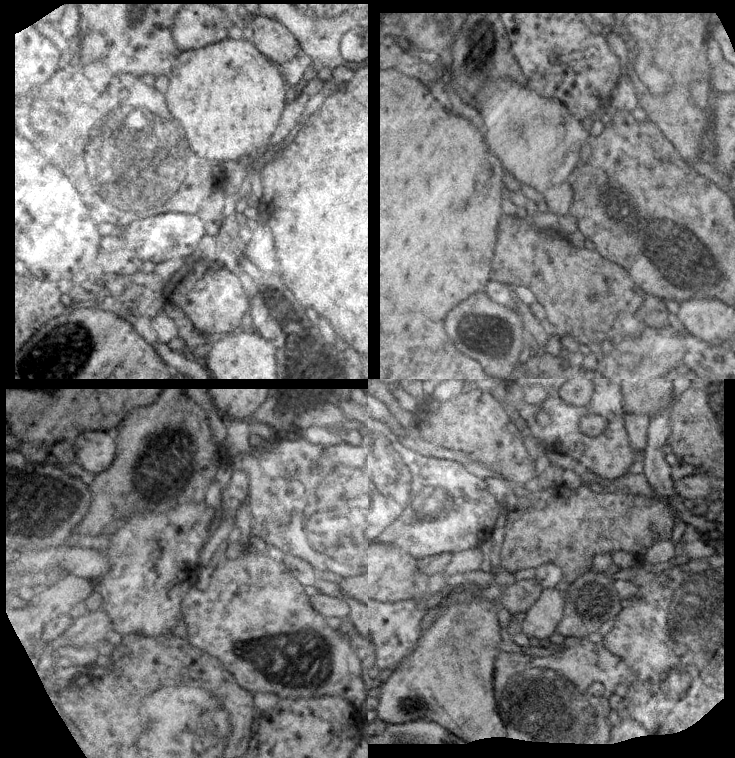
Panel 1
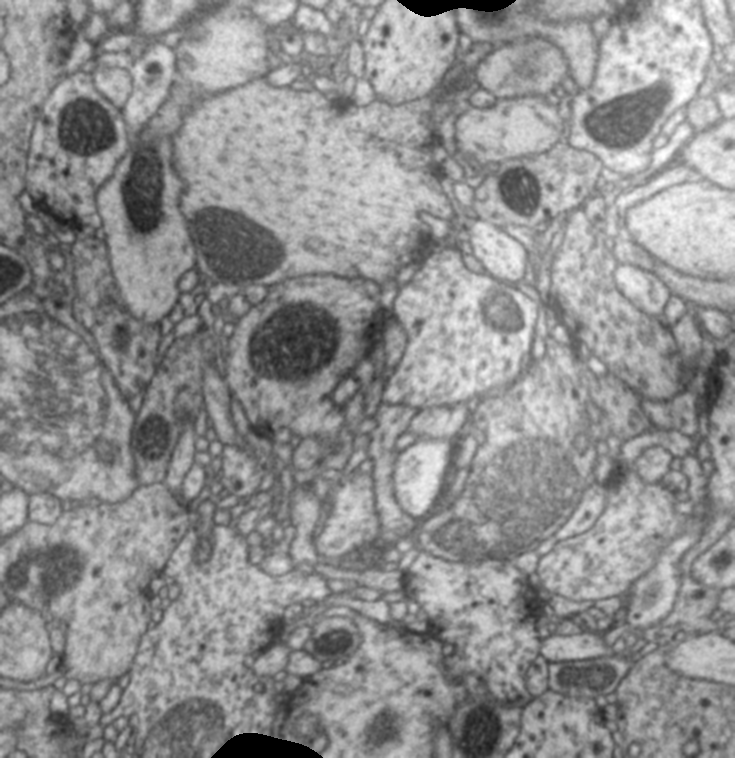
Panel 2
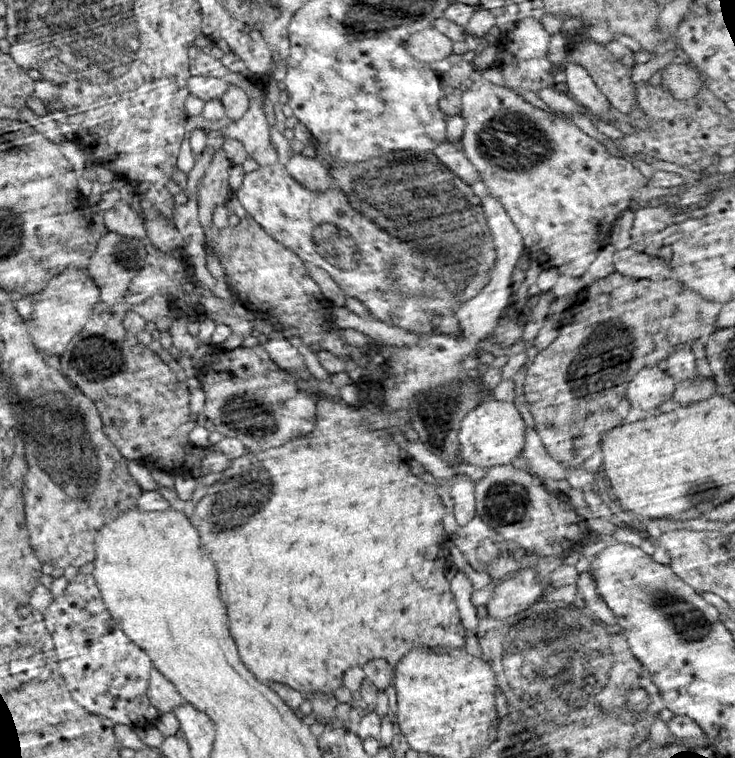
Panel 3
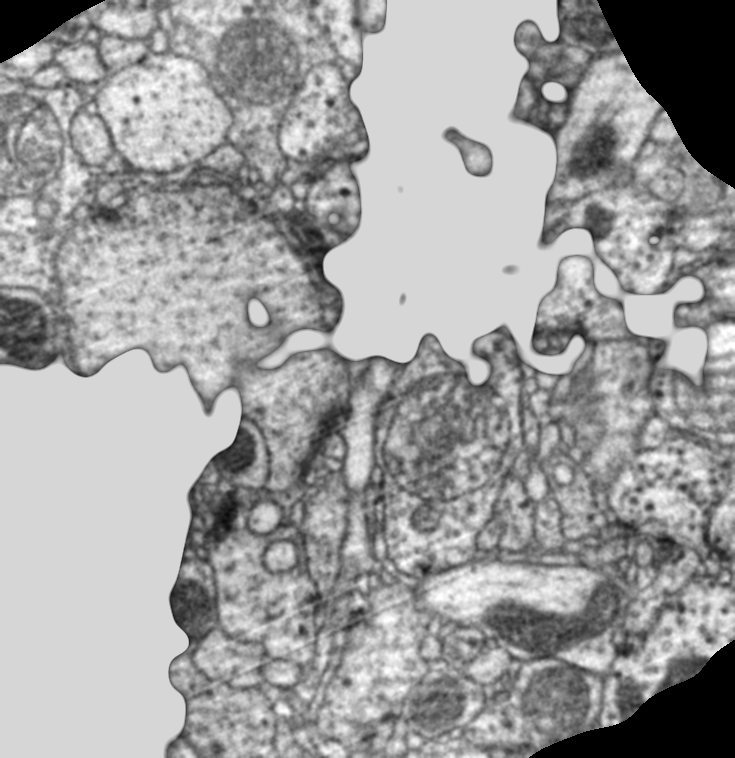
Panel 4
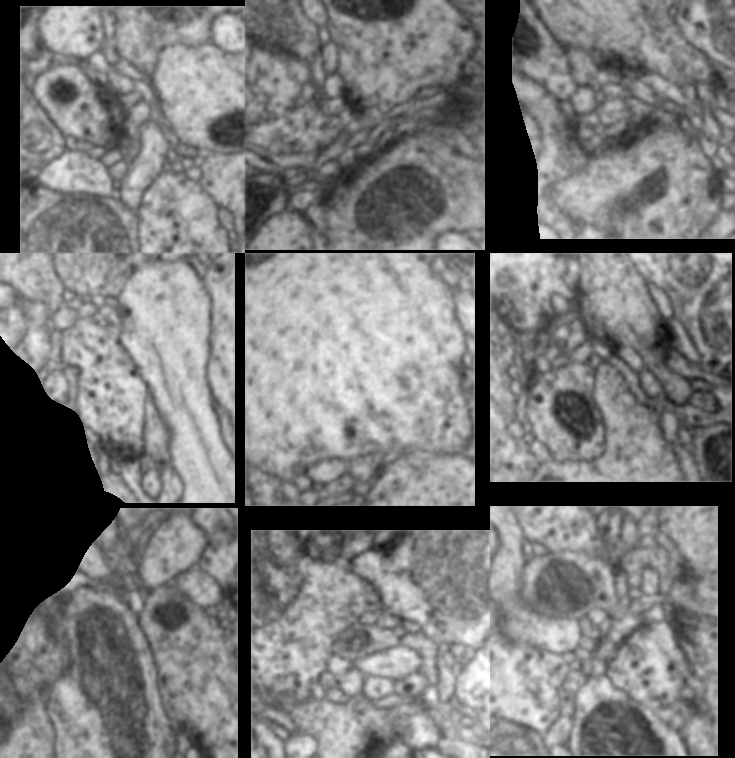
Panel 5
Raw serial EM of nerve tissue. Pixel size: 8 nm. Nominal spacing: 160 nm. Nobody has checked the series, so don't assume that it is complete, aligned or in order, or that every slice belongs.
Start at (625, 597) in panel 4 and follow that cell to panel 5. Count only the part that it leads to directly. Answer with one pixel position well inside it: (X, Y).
(503, 580)

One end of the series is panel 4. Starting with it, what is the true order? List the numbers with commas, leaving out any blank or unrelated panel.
4, 1, 5, 3, 2

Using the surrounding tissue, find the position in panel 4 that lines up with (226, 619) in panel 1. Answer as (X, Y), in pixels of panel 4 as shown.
(609, 363)

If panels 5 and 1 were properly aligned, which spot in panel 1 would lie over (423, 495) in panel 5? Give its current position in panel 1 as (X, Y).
(241, 108)

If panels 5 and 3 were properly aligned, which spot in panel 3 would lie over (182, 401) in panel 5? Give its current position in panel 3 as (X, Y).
(199, 652)

